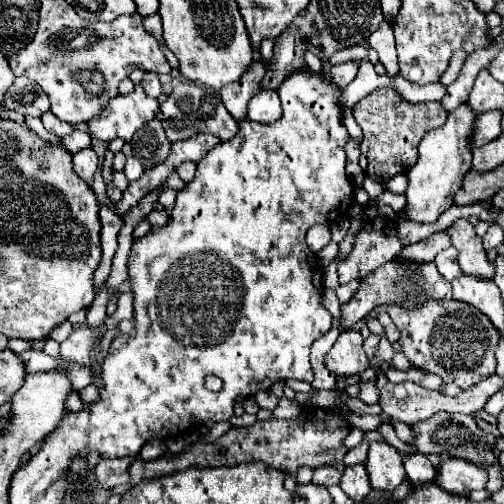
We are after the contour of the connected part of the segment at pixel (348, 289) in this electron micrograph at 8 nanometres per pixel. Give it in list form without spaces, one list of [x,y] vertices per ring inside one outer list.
[[[352,281],[352,283],[348,283],[348,285],[340,285],[338,289],[336,289],[336,297],[340,299],[340,303],[348,303],[348,299],[356,293],[356,289],[358,289],[358,281]]]

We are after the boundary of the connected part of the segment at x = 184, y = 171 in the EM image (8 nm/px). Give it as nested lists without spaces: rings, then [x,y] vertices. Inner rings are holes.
[[[188,161],[188,163],[182,163],[182,165],[178,167],[178,171],[176,171],[176,173],[180,175],[180,179],[182,179],[182,181],[190,183],[190,181],[194,179],[194,173],[196,173],[196,163],[194,163],[194,161]]]

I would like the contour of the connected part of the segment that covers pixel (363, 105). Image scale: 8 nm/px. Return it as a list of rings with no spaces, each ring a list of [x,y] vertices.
[[[388,87],[376,89],[370,95],[366,95],[354,107],[356,123],[364,131],[360,151],[368,157],[366,175],[386,185],[386,181],[394,175],[408,171],[408,167],[412,167],[412,163],[416,163],[418,159],[418,145],[422,137],[428,131],[442,127],[446,123],[446,115],[446,109],[438,101],[414,105],[408,101],[400,101],[398,93]]]

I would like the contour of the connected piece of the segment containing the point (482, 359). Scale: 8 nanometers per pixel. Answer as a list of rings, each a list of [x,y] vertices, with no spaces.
[[[432,301],[416,311],[404,311],[390,305],[388,315],[400,331],[400,349],[416,369],[432,371],[442,377],[442,381],[452,381],[460,389],[476,385],[496,371],[496,345],[500,335],[492,331],[492,323],[480,315],[474,307],[460,301]]]

